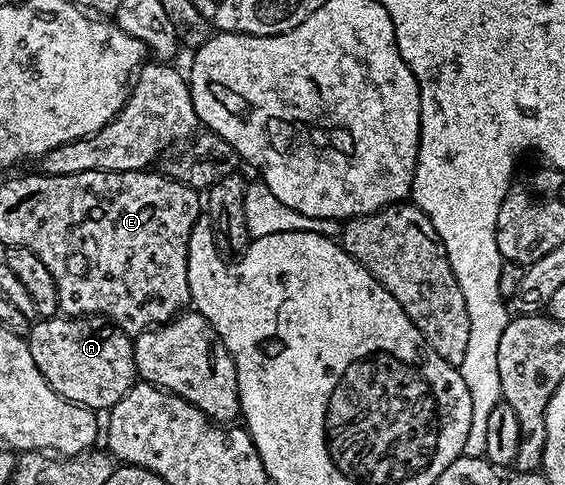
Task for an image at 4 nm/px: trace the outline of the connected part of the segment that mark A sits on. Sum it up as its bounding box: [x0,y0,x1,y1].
[25,317,137,410]

